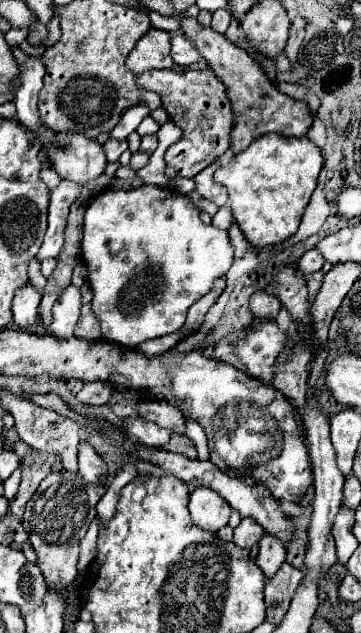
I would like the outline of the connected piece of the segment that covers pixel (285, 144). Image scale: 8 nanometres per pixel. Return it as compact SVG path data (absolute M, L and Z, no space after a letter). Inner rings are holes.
M265 134L257 138L245 152L233 156L215 172L215 180L229 190L229 206L233 218L255 248L281 244L291 238L317 188L317 178L323 168L319 148L307 138L285 138L279 134Z

